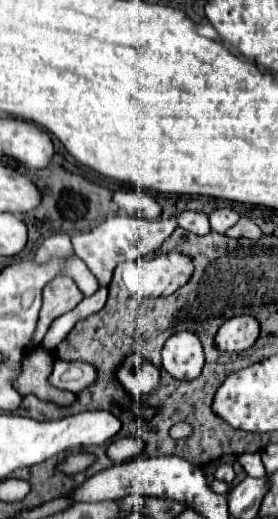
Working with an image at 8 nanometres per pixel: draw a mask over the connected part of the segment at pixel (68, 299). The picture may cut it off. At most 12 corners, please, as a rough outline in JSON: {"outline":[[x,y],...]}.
{"outline":[[56,276],[46,284],[36,344],[58,316],[66,314],[84,294],[72,278]]}

